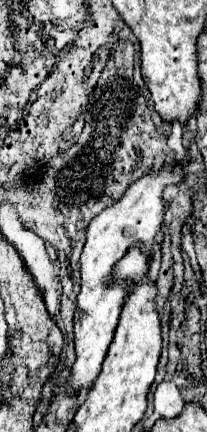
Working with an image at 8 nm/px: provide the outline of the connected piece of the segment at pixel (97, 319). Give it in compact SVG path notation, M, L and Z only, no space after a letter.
M166 164L160 172L148 172L140 180L136 180L124 196L104 208L86 230L86 244L80 256L80 292L76 298L76 312L74 312L74 350L76 362L72 364L70 378L66 378L66 386L70 388L68 394L78 394L82 388L92 388L104 356L108 352L108 344L112 342L112 332L116 330L116 320L120 316L122 300L128 294L126 284L112 282L110 272L116 262L126 254L128 246L142 242L144 250L152 256L152 244L156 232L162 230L164 224L164 208L166 202L162 200L162 190L168 184L178 184L182 180L182 170L178 164Z

